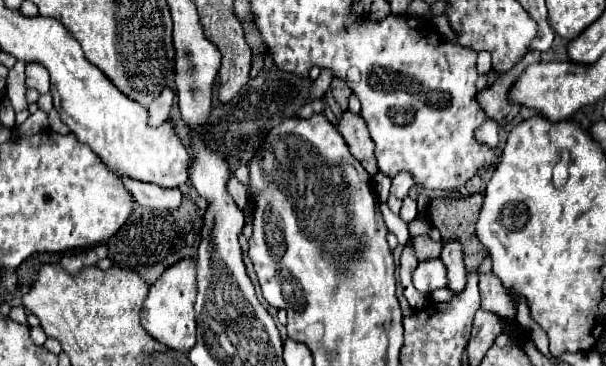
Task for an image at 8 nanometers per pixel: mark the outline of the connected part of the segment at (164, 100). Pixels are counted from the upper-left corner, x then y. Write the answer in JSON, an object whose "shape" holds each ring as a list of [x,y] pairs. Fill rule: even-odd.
{"shape":[[[163,88],[159,98],[153,100],[153,104],[147,108],[149,110],[149,124],[151,126],[161,126],[169,118],[171,104],[173,104],[173,90],[171,88]]]}

